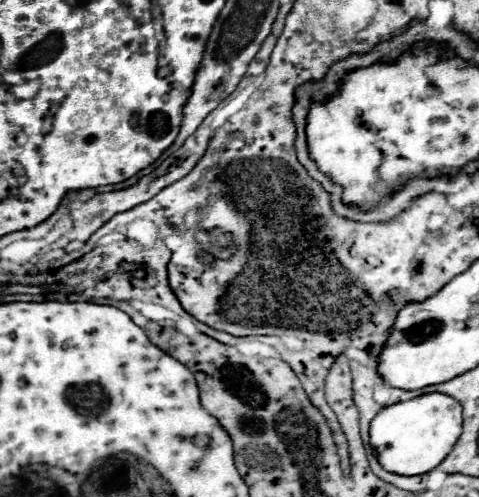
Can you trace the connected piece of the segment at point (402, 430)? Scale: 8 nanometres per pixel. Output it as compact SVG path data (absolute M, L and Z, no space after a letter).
M426 393L384 407L370 425L370 445L380 465L396 475L422 475L438 467L462 435L462 405L444 393Z

